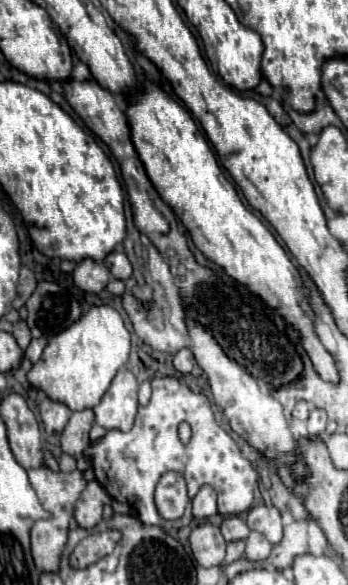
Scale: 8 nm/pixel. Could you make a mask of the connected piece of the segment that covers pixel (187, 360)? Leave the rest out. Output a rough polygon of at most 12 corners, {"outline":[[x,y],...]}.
{"outline":[[188,348],[174,354],[174,368],[190,374],[194,356]]}

